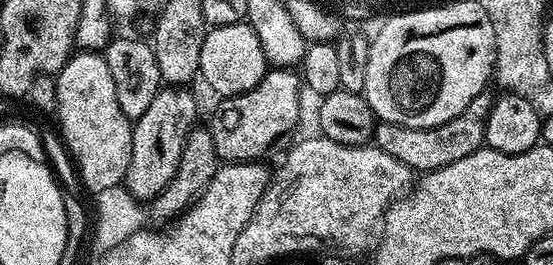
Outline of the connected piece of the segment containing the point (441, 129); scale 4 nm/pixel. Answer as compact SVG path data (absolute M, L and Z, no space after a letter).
M490 92L480 93L447 123L439 123L435 127L403 127L399 123L387 123L378 120L373 127L372 144L391 159L399 159L408 169L424 175L434 173L437 169L447 167L451 163L459 163L459 159L467 159L475 150L484 144L485 123L489 117L493 97Z

